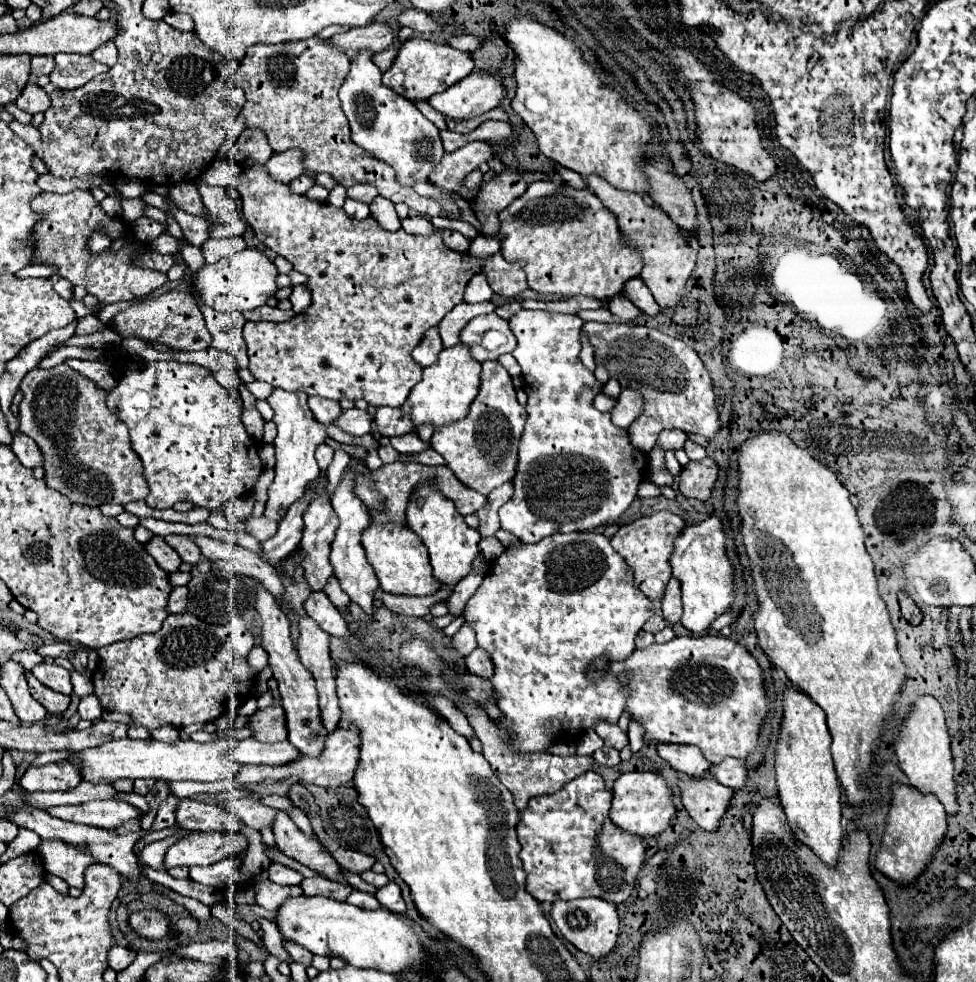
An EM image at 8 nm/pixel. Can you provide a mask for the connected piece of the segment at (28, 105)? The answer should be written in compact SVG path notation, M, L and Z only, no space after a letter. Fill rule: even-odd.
M26 83L26 87L22 89L20 97L16 99L18 109L34 115L34 113L44 113L50 107L50 97L48 93L36 85L36 83Z

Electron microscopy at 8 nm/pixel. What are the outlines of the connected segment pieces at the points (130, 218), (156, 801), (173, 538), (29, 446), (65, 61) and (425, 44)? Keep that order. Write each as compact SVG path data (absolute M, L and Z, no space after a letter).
M122 199L122 207L124 207L124 217L128 223L134 223L136 219L140 219L146 211L146 201L142 199Z
M164 779L156 781L156 785L144 795L146 801L148 801L148 805L150 805L150 811L148 811L150 817L156 817L156 811L160 807L160 803L166 801L168 795L170 795L170 787L168 787L168 781L164 781Z
M166 535L164 541L166 541L172 549L176 549L176 553L180 555L180 559L182 559L184 563L196 565L196 563L200 561L200 549L196 547L196 543L194 543L190 537L186 537L186 535Z
M22 431L12 433L12 445L10 445L10 449L14 451L14 455L20 459L20 463L22 463L24 467L34 469L34 467L42 465L42 453L40 453L40 449L38 449L36 443L34 443L28 435L24 435Z
M54 55L54 69L50 73L50 83L54 89L78 89L92 77L106 73L108 67L90 59L90 55Z
M414 37L400 45L392 67L382 75L382 83L410 101L426 101L428 97L442 93L450 85L462 81L466 75L472 73L472 69L474 69L474 63L472 63L470 53L456 51L446 45L436 45L436 43Z

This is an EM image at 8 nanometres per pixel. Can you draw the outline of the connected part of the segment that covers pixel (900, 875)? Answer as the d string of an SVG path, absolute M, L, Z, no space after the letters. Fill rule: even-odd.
M892 783L892 801L886 817L886 829L880 841L880 849L874 859L874 867L886 877L898 883L912 883L928 865L940 839L946 833L946 811L936 795L926 795L910 785Z

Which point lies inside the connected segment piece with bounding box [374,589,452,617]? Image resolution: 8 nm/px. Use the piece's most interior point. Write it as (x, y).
(418, 606)

